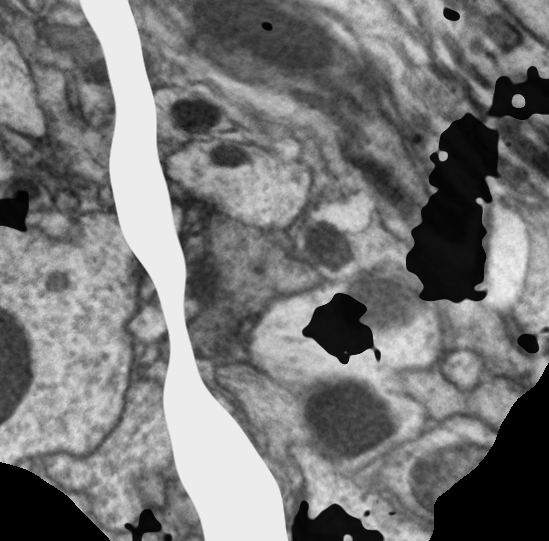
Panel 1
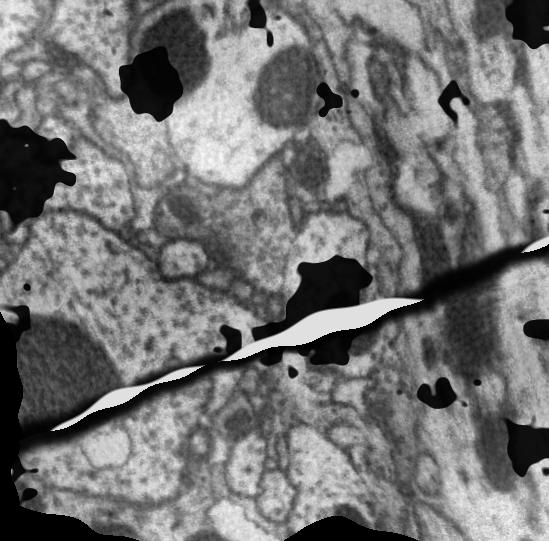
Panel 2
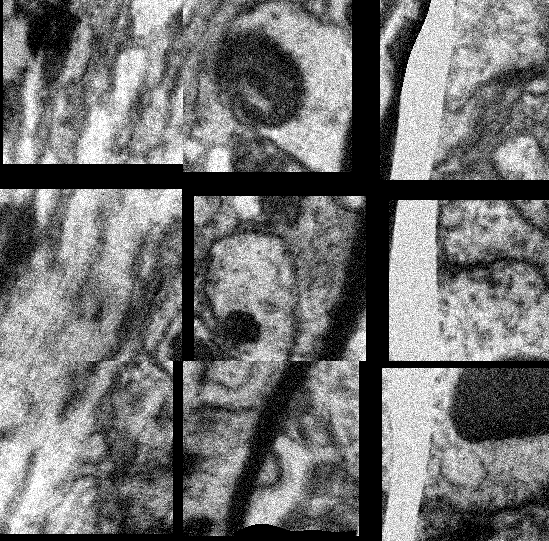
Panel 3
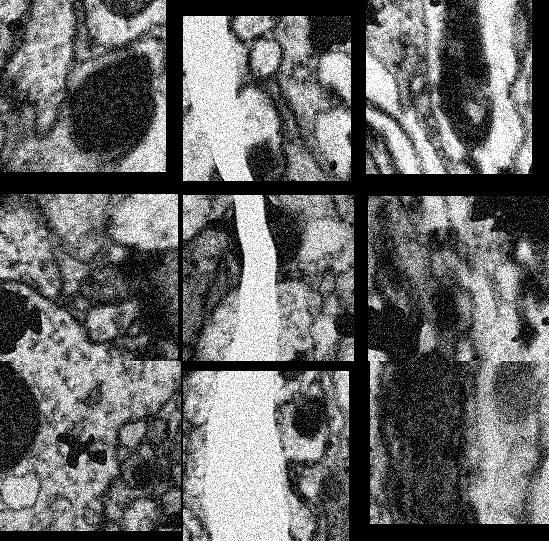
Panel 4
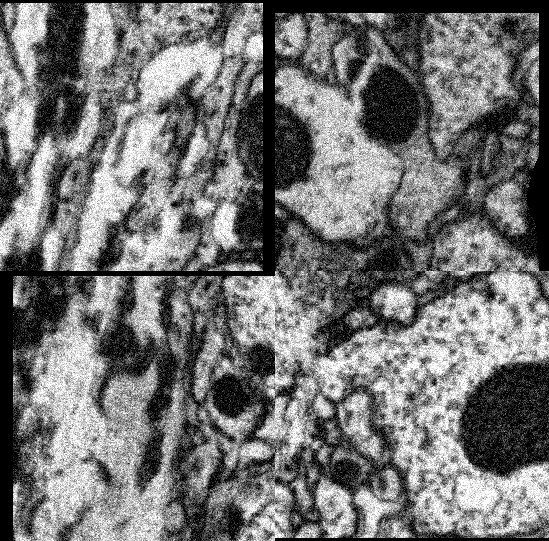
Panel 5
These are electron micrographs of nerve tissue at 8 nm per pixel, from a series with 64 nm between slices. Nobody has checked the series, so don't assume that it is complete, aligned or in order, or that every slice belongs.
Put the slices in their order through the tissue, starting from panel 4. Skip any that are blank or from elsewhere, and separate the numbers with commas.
4, 1, 2, 5, 3

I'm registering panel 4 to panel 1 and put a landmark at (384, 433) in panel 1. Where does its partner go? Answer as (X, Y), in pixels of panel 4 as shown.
(127, 60)

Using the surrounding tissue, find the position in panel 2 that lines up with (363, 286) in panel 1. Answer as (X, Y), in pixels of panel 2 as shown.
(292, 113)

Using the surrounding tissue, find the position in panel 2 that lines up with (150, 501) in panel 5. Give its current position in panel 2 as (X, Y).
(456, 460)

